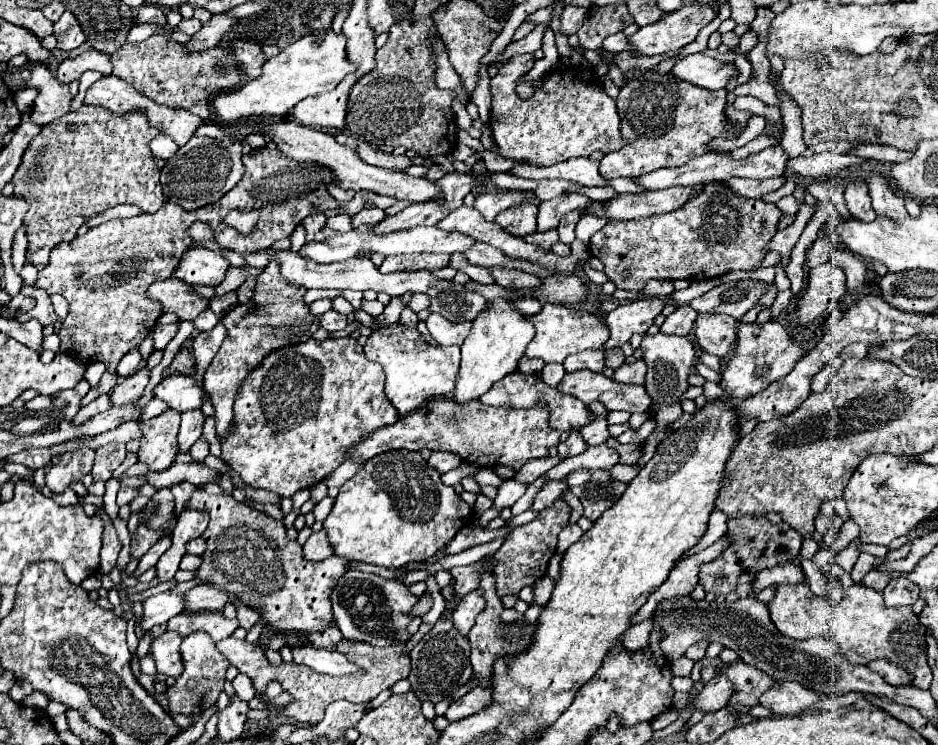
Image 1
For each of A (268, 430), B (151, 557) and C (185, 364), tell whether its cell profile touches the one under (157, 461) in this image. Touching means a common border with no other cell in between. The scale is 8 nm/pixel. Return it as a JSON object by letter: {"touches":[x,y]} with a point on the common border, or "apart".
{"A":"apart","B":"apart","C":"apart"}

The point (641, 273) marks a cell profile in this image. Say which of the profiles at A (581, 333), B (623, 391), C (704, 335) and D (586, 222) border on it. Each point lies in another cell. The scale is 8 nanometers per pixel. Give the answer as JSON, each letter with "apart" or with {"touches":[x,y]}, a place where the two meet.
{"A":"apart","B":"apart","C":"apart","D":{"touches":[597,230]}}

